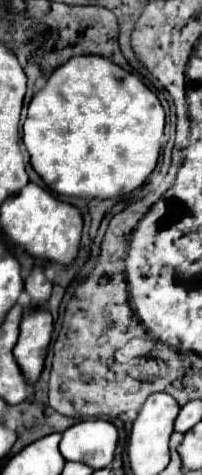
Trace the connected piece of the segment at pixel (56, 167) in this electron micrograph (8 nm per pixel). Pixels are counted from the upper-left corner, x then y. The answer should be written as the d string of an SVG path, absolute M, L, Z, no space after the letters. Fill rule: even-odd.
M75 56L69 58L65 64L61 64L45 82L45 86L33 96L33 100L29 102L29 110L27 110L27 120L23 124L23 144L31 156L31 166L33 170L43 178L43 182L55 190L61 196L77 196L77 198L113 198L117 194L129 194L135 188L139 188L145 178L153 172L161 146L163 146L163 128L165 128L165 110L159 102L159 98L131 72L123 70L121 66L113 64L111 60L103 58L103 56Z

